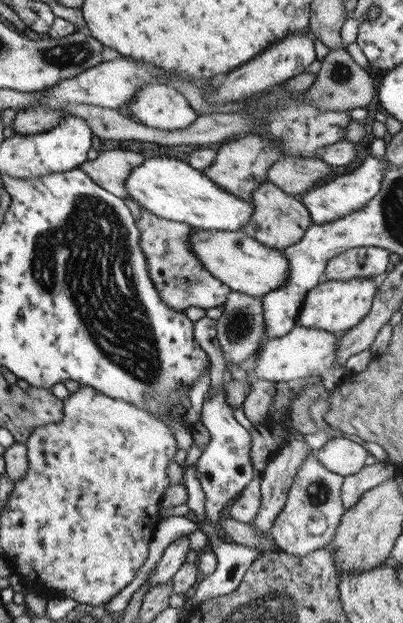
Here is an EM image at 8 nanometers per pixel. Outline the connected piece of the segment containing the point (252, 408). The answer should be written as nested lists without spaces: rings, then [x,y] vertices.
[[[261,378],[252,380],[251,389],[243,405],[247,419],[253,423],[266,423],[276,389],[272,381]]]

